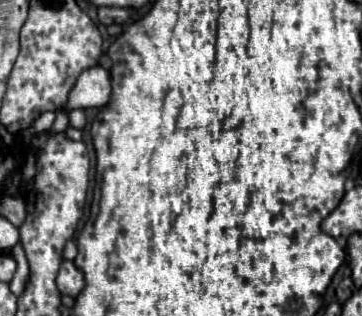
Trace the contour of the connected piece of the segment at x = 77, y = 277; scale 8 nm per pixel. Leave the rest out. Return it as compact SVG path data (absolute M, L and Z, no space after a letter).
M62 261L58 277L56 277L56 285L58 285L62 295L70 295L70 297L76 297L82 291L84 275L74 265L74 261Z

